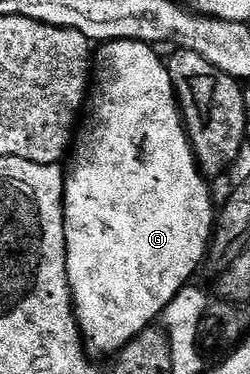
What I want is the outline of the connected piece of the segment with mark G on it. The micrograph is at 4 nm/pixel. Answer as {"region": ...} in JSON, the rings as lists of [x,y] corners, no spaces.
{"region":[[[114,39],[111,43],[101,44],[93,52],[92,82],[89,84],[84,110],[80,115],[80,126],[73,136],[74,160],[70,163],[70,171],[68,167],[65,172],[66,192],[62,198],[62,208],[66,222],[66,276],[70,282],[70,297],[74,300],[74,315],[78,319],[78,327],[82,330],[85,346],[95,356],[113,356],[133,341],[141,331],[151,326],[155,322],[154,318],[157,320],[163,314],[166,306],[180,293],[182,287],[194,279],[193,275],[197,273],[202,258],[207,258],[208,248],[212,243],[212,232],[215,230],[216,204],[210,200],[211,184],[198,170],[198,160],[195,159],[190,139],[186,136],[186,125],[182,122],[178,98],[174,96],[174,86],[166,63],[154,51],[157,50],[149,43]]]}

